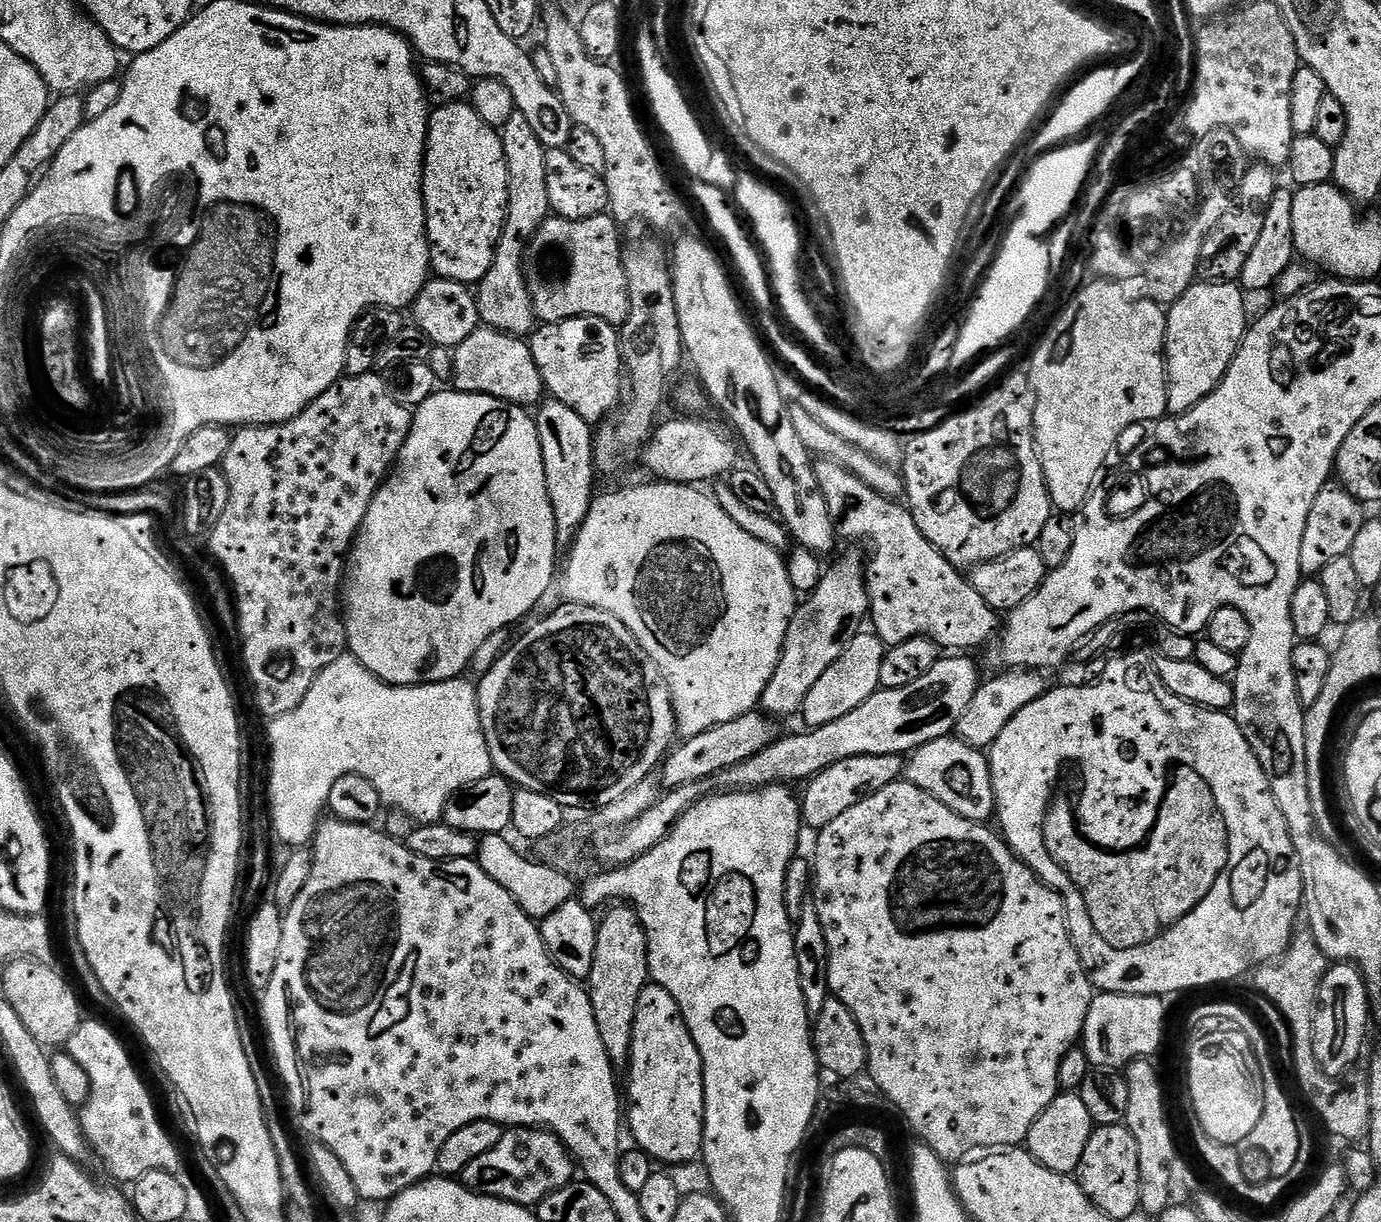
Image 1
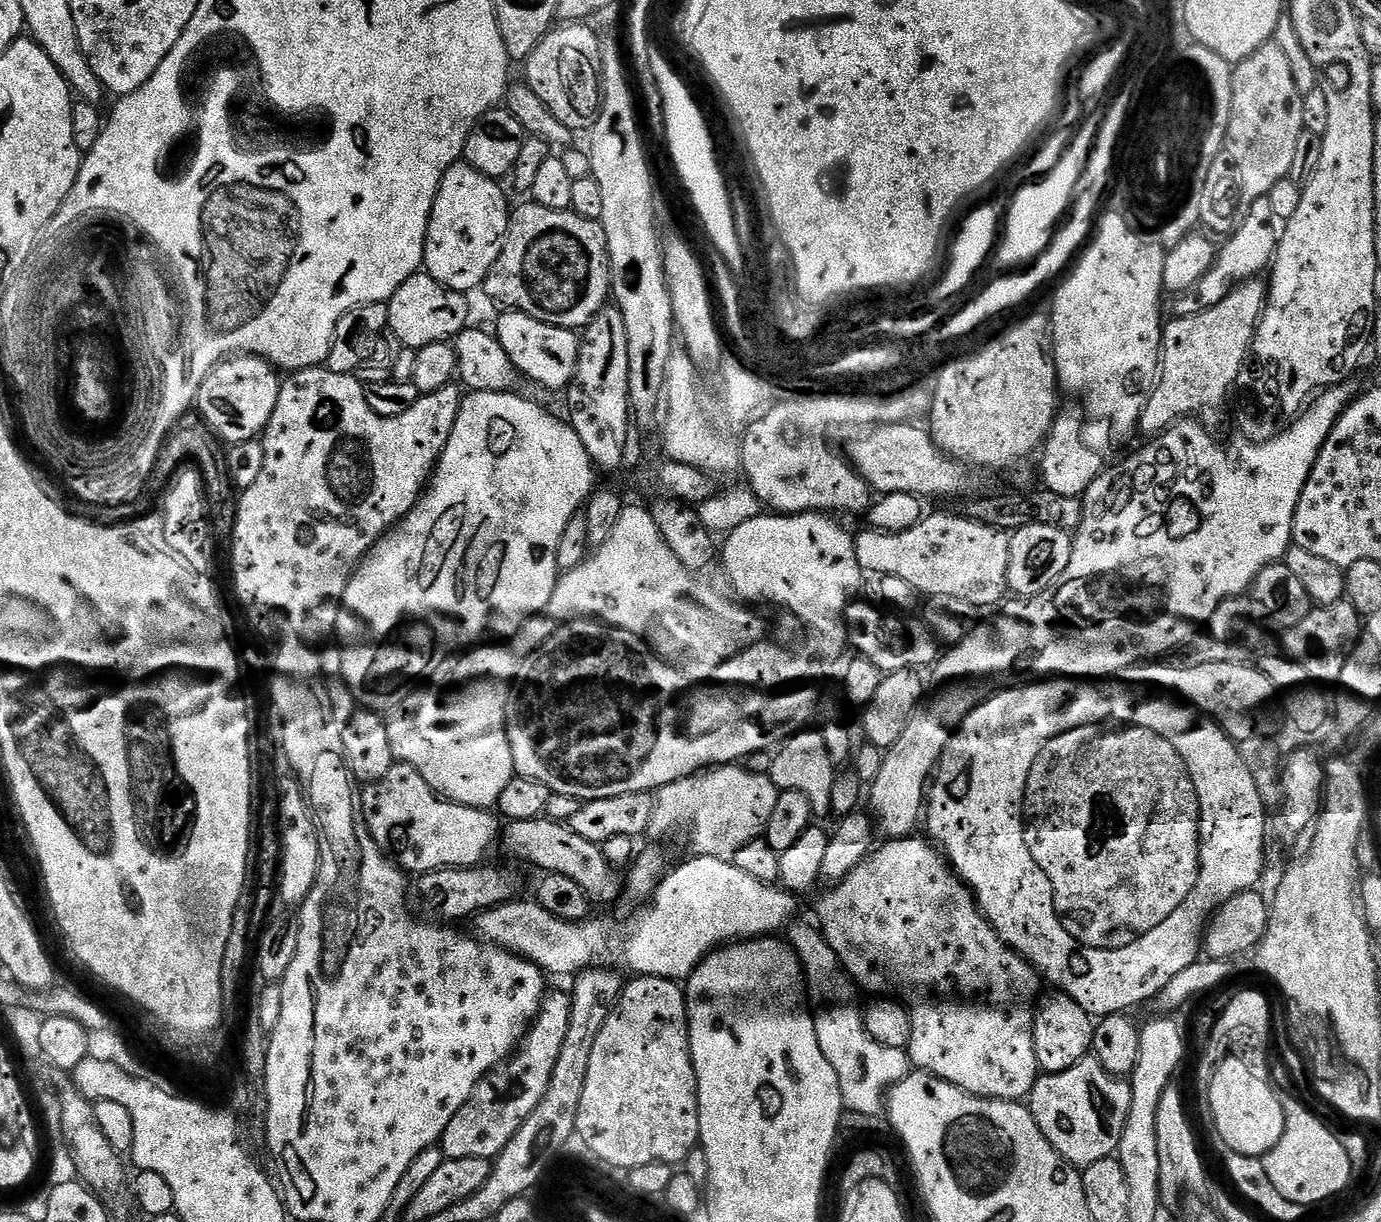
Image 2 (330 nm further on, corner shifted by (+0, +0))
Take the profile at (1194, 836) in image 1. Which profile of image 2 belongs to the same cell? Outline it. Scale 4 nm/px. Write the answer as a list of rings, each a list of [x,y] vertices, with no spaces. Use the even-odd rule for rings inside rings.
[[[1131,726],[1093,727],[1091,730],[1076,728],[1072,732],[1063,732],[1048,740],[1040,748],[1038,758],[1028,775],[1024,802],[1022,805],[1024,837],[1030,854],[1034,854],[1034,862],[1042,866],[1042,874],[1050,878],[1050,886],[1054,890],[1054,906],[1062,926],[1080,944],[1087,948],[1121,948],[1134,942],[1142,934],[1154,930],[1154,926],[1166,922],[1186,897],[1194,890],[1194,882],[1198,882],[1200,873],[1200,807],[1198,794],[1194,790],[1194,782],[1182,762],[1182,754],[1166,742],[1154,730],[1133,728]]]

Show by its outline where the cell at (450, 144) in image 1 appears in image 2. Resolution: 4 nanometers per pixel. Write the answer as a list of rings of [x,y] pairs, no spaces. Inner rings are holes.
[[[457,162],[446,170],[442,182],[438,186],[438,194],[434,198],[434,206],[428,223],[428,233],[424,243],[423,271],[433,276],[442,286],[446,286],[455,292],[472,294],[472,291],[483,285],[488,271],[498,262],[498,254],[502,254],[504,240],[508,236],[508,221],[510,219],[510,207],[504,192],[500,189],[499,179],[482,174],[474,170],[474,166]]]

